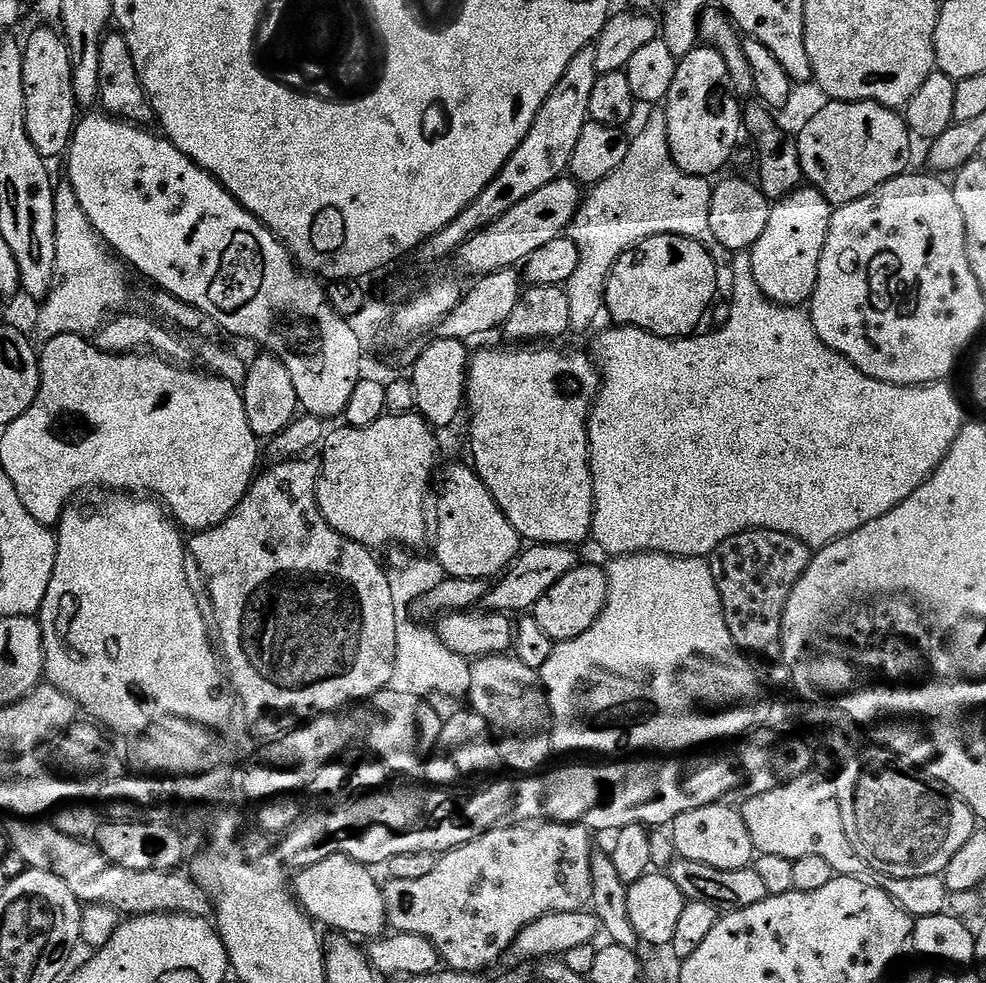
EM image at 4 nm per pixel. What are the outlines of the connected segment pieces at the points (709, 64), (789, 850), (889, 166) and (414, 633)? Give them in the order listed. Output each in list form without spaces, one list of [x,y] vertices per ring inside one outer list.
[[[697,46],[693,52],[686,54],[676,66],[674,74],[674,82],[670,82],[670,94],[666,101],[666,119],[668,121],[668,137],[670,138],[670,154],[672,161],[678,166],[678,170],[682,170],[691,176],[703,176],[705,178],[715,177],[715,172],[720,172],[732,160],[732,155],[736,152],[736,147],[740,144],[740,132],[742,136],[742,104],[735,92],[732,90],[731,84],[728,83],[728,71],[726,70],[726,58],[722,58],[722,54],[716,48],[707,46]]]
[[[813,770],[779,784],[766,794],[749,796],[738,810],[750,830],[750,842],[759,855],[778,854],[778,858],[794,861],[798,858],[817,857],[830,862],[830,866],[841,876],[865,875],[862,858],[854,854],[850,838],[846,838],[846,826],[842,826],[842,810],[838,810],[836,785],[819,770]]]
[[[833,100],[824,105],[809,118],[795,137],[796,153],[800,156],[800,165],[804,179],[811,187],[818,188],[833,206],[849,204],[878,186],[890,182],[895,176],[905,175],[912,160],[914,137],[908,131],[908,124],[899,111],[882,106],[873,100]]]
[[[401,619],[395,628],[394,675],[389,691],[422,698],[433,707],[440,720],[446,721],[460,712],[467,701],[472,673],[471,661],[450,650],[441,640],[439,631],[433,627],[420,628]]]

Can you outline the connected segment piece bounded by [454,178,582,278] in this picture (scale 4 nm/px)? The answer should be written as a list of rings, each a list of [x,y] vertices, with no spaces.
[[[561,178],[553,184],[534,190],[530,198],[518,202],[514,210],[502,214],[498,222],[478,230],[454,253],[454,261],[472,278],[489,276],[491,272],[516,268],[523,265],[534,254],[550,242],[561,239],[567,233],[568,225],[576,217],[582,203],[582,188],[571,178]]]

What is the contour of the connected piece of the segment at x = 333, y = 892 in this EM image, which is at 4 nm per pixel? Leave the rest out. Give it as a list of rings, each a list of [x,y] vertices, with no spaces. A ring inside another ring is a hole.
[[[322,858],[322,862],[314,862],[314,866],[306,866],[295,873],[296,901],[317,925],[325,924],[333,933],[349,938],[365,936],[365,941],[371,942],[389,931],[384,889],[372,872],[375,871],[369,865],[359,864],[354,858]]]

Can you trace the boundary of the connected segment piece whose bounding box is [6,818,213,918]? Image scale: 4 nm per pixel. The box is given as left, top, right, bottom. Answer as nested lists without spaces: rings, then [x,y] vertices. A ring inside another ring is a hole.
[[[12,818],[9,821],[9,824],[6,825],[9,849],[22,857],[22,862],[28,868],[46,870],[50,874],[55,874],[58,878],[62,878],[62,882],[66,882],[66,886],[70,886],[70,891],[74,894],[74,898],[79,900],[81,905],[105,904],[128,918],[134,916],[163,916],[165,914],[207,917],[213,911],[211,900],[192,881],[191,875],[184,874],[184,876],[179,876],[181,873],[176,870],[171,872],[122,870],[122,866],[114,866],[114,862],[107,860],[95,843],[70,838],[66,834],[62,834],[62,830],[58,830],[55,823],[41,822],[36,818]]]

